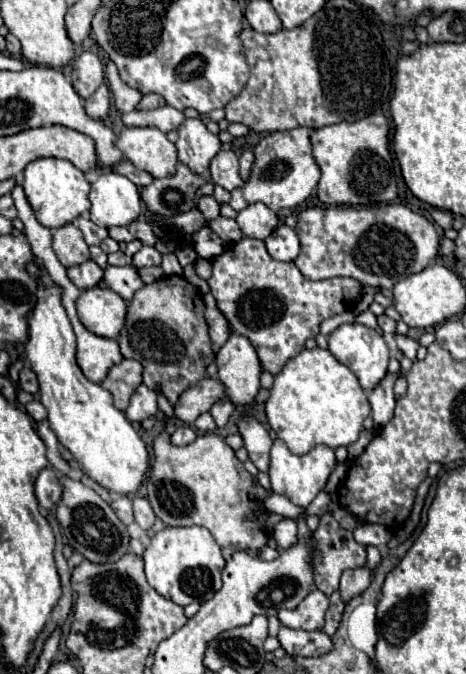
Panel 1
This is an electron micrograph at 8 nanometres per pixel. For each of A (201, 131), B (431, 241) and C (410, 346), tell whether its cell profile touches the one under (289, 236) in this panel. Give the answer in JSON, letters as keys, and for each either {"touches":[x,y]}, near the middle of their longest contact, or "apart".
{"A":"apart","B":{"touches":[299,244]},"C":"apart"}

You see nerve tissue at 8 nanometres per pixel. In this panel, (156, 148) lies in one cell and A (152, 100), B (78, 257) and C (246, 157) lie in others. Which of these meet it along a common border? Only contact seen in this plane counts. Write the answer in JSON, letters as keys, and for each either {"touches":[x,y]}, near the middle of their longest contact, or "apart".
{"A":"apart","B":"apart","C":"apart"}

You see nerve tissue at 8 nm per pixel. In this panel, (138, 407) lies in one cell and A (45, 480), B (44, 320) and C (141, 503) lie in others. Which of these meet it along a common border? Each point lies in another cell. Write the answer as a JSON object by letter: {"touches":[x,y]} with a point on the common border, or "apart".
{"A":"apart","B":{"touches":[128,419]},"C":"apart"}

